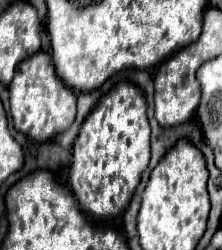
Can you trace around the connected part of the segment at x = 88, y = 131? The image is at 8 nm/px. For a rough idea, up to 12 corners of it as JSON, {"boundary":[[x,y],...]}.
{"boundary":[[120,83],[72,147],[82,211],[126,211],[148,161],[146,99]]}

